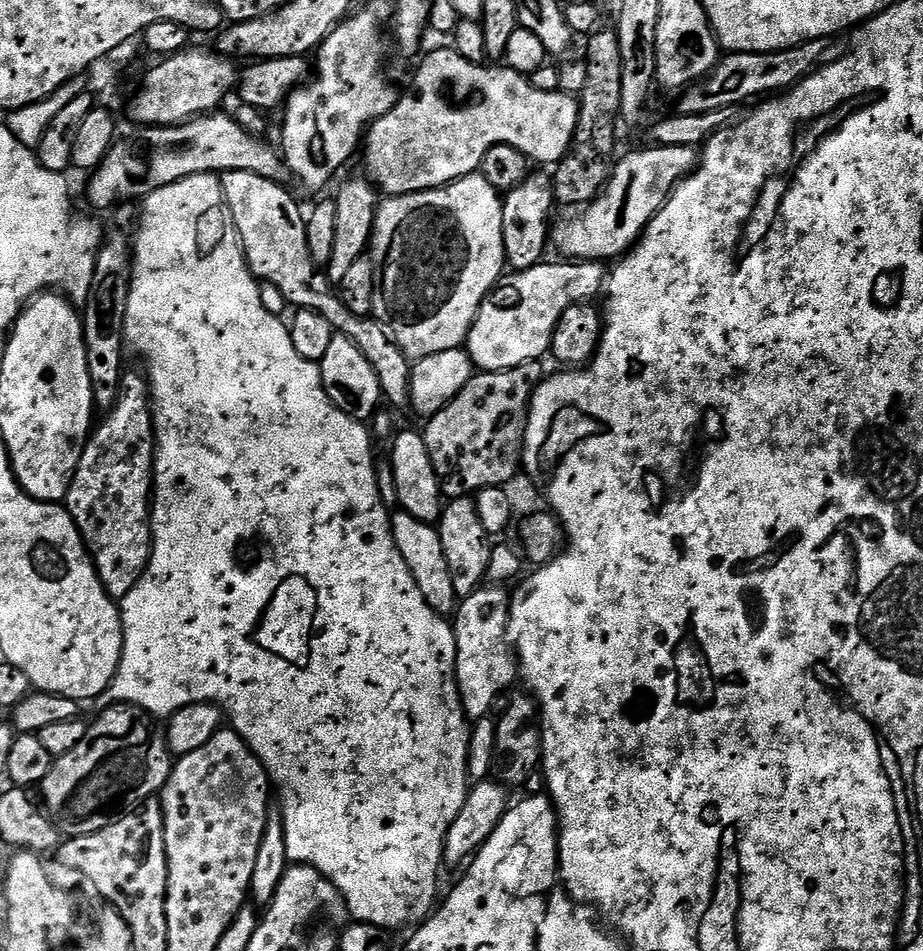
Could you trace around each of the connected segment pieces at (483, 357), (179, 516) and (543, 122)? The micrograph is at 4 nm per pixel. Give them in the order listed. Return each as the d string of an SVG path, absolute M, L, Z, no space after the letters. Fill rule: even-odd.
M541 262L534 265L532 268L522 268L513 271L511 274L505 275L500 283L489 292L488 296L482 302L482 306L478 310L478 314L472 323L472 329L468 331L468 339L466 341L466 351L468 357L472 360L473 365L481 372L501 372L502 370L510 370L514 366L522 366L531 360L540 360L549 355L552 346L552 335L554 334L554 326L558 326L558 318L562 318L562 314L571 304L577 302L592 302L597 298L596 295L601 295L602 289L606 284L606 268L600 262L559 262L560 264L548 264L549 262Z
M203 172L203 173L202 173L202 174L194 174L194 175L193 175L193 176L187 176L187 177L186 177L186 178L182 178L182 179L181 179L181 180L179 180L179 181L178 181L178 182L174 182L174 183L173 183L173 184L171 184L171 185L170 185L170 186L162 186L162 187L161 187L161 188L159 188L159 189L158 189L158 190L154 190L154 191L153 191L153 192L149 192L149 193L148 193L148 195L147 195L147 196L145 196L145 197L143 197L143 200L142 200L142 204L144 204L144 209L142 209L142 210L141 210L141 212L140 212L140 216L139 216L139 212L138 212L138 224L139 224L139 220L140 220L140 229L138 229L138 230L137 230L137 232L136 232L136 240L135 240L135 236L134 236L134 243L133 243L133 244L132 244L132 289L131 289L131 290L130 290L130 298L129 298L129 299L128 299L128 305L127 305L127 306L126 306L126 322L125 322L125 323L124 323L124 338L125 338L125 341L126 341L126 344L127 344L127 347L128 347L128 348L129 348L129 349L131 349L131 351L132 351L132 348L133 348L133 350L134 350L134 351L136 351L136 352L137 352L137 354L138 354L138 355L140 355L140 356L141 356L141 358L142 358L142 359L144 359L144 364L145 364L145 366L144 366L144 365L143 365L143 367L144 367L144 368L145 368L145 369L146 369L146 375L147 375L147 377L148 377L148 379L149 379L149 381L150 381L150 395L151 395L151 397L152 397L152 426L153 426L153 428L155 428L155 430L156 430L156 442L155 442L155 445L156 445L156 462L155 462L155 465L154 465L154 495L153 495L153 498L152 498L152 553L151 553L151 554L150 554L150 558L149 558L149 559L148 559L148 568L147 568L147 570L146 570L146 571L145 571L145 572L144 572L144 573L143 573L143 574L142 574L142 578L138 578L138 582L137 582L137 583L136 583L136 585L135 585L135 586L134 586L134 590L130 590L130 594L126 594L126 595L125 595L125 596L124 596L124 599L123 599L123 600L121 600L121 601L119 601L119 606L120 606L120 617L121 617L121 618L122 618L122 626L123 626L123 627L124 627L124 645L123 645L123 646L122 646L122 658L121 658L121 659L120 659L120 665L119 665L119 666L118 666L118 670L117 670L117 671L116 671L116 673L115 673L115 674L114 674L114 678L113 678L113 679L112 679L112 681L111 681L111 682L110 682L110 686L109 686L109 687L108 687L108 688L107 688L107 690L106 690L106 691L105 691L105 692L104 692L104 693L102 693L102 695L100 695L100 697L99 697L99 698L98 698L98 699L97 699L97 700L96 700L96 701L95 701L95 702L94 702L94 704L95 704L95 707L97 707L97 709L100 709L100 710L103 710L103 709L106 709L106 708L111 708L111 707L112 707L112 705L114 705L114 704L132 704L132 705L133 705L133 706L135 706L135 707L136 707L136 708L141 708L141 709L142 709L142 710L146 710L146 711L147 711L147 712L149 712L149 714L150 714L150 715L152 715L152 716L153 716L153 718L167 718L167 717L170 717L170 716L172 716L172 715L174 715L174 714L175 714L175 712L176 712L176 711L178 711L178 709L180 709L180 708L185 708L185 707L186 707L186 706L190 706L190 705L191 705L191 704L214 704L214 705L216 705L216 707L217 707L217 708L219 708L219 709L220 709L220 711L221 711L221 713L223 713L223 715L224 715L224 716L225 716L225 717L227 717L227 719L228 719L228 716L229 716L229 718L230 718L230 719L232 719L232 724L230 724L230 728L231 728L231 731L233 731L233 732L237 732L237 733L238 733L238 734L239 734L239 736L240 736L240 737L241 737L241 738L243 738L243 740L245 740L245 742L246 742L246 743L248 743L248 745L249 745L249 746L250 746L250 750L251 750L251 751L252 751L252 753L253 753L253 754L255 754L255 755L256 755L256 756L257 756L257 758L258 758L258 759L260 759L260 761L261 761L261 762L262 762L262 766L263 766L263 767L264 767L264 769L265 769L265 770L266 770L266 771L267 771L267 772L268 772L268 779L269 779L269 781L271 781L271 783L272 783L272 784L273 784L273 785L274 785L274 788L275 788L275 791L276 791L276 788L277 788L277 790L278 790L278 791L280 791L280 801L278 801L278 804L279 804L279 807L280 807L280 808L281 808L281 809L282 809L282 815L283 815L283 817L284 817L284 829L285 829L285 830L286 830L286 854L287 854L287 855L288 855L288 858L289 858L289 861L291 861L291 863L292 863L292 864L309 864L309 866L310 866L310 867L311 867L311 868L313 868L313 869L314 869L314 870L318 870L318 871L319 871L319 872L320 872L320 873L322 873L322 874L323 874L323 876L325 876L325 878L327 878L327 879L328 879L328 881L330 881L330 882L331 882L331 884L332 884L332 885L333 885L333 886L335 886L335 887L336 887L336 888L337 888L337 890L338 890L338 891L339 891L339 892L340 892L340 893L341 893L341 894L342 894L342 898L343 898L343 899L344 899L344 901L345 901L345 902L346 902L346 906L347 906L347 907L348 907L348 915L349 915L349 917L351 917L351 919L352 919L352 920L353 920L353 921L356 921L356 922L359 922L359 923L361 923L361 924L373 924L373 925L374 925L374 926L378 926L378 927L379 927L379 928L382 928L382 929L388 929L388 930L393 930L393 929L392 929L392 928L400 928L400 927L402 927L402 926L403 926L403 924L412 924L412 925L411 925L411 926L416 926L416 925L419 925L419 924L420 924L420 923L421 923L421 922L423 922L423 921L425 921L425 920L427 920L427 919L428 919L428 917L429 917L429 916L431 916L431 915L432 915L432 913L433 913L433 911L434 911L434 905L435 905L435 904L436 904L436 903L437 903L437 900L438 900L438 895L437 895L437 896L436 896L436 891L438 891L438 890L439 890L439 888L440 888L440 868L441 868L441 869L442 869L442 865L443 865L443 864L444 864L444 843L445 843L445 842L446 842L446 834L447 834L447 833L448 833L448 831L449 831L449 830L450 830L450 826L451 826L451 825L452 825L452 823L453 823L453 822L454 822L454 818L458 818L458 810L462 810L462 806L463 806L463 805L464 805L464 803L465 803L465 802L466 802L466 798L467 798L467 797L468 797L468 789L469 789L469 787L470 787L470 781L469 781L469 779L468 779L468 755L469 755L469 754L470 754L470 734L471 734L471 733L472 733L472 730L471 730L471 727L470 727L470 721L469 721L469 719L468 719L468 715L466 715L466 714L465 714L465 712L464 712L464 707L463 707L463 706L462 706L462 702L461 702L461 701L460 701L460 691L459 691L459 690L458 690L458 686L457 686L457 685L456 685L456 633L455 633L455 631L454 631L454 628L453 628L453 625L452 625L452 624L451 624L451 623L449 623L449 621L448 621L448 620L447 620L447 619L445 619L445 617L442 617L442 616L439 616L439 615L438 615L438 613L437 613L437 612L435 612L435 610L434 610L434 609L432 609L432 607L431 607L431 606L430 606L430 605L428 605L428 603L427 603L427 602L426 602L426 598L422 598L422 590L418 590L418 586L417 586L417 585L416 585L416 583L415 583L415 582L414 582L414 578L413 578L413 577L412 577L412 575L411 575L411 574L410 574L410 570L409 570L409 569L408 569L408 567L407 567L407 566L406 566L406 561L405 561L405 560L403 560L403 558L402 558L402 554L398 554L398 546L394 546L394 534L393 534L393 533L392 533L392 522L391 522L391 519L390 519L390 509L389 509L389 508L388 508L388 507L387 507L387 506L386 506L386 505L384 505L384 503L383 503L383 502L382 502L382 498L381 498L381 497L380 497L380 495L379 495L379 494L378 494L378 482L377 482L377 481L376 481L376 460L375 460L375 459L374 459L374 455L373 455L373 456L372 456L372 444L373 444L373 445L374 445L374 440L373 440L373 437L372 437L372 436L371 436L371 435L370 435L370 432L369 432L369 429L368 429L368 428L367 428L367 427L365 427L365 425L364 425L364 424L363 424L363 423L361 423L361 421L359 421L359 420L355 420L355 418L354 418L354 417L353 417L353 416L351 416L351 415L350 415L350 414L346 414L346 413L345 413L345 412L343 412L343 411L342 411L342 410L338 410L338 406L334 406L334 402L330 402L330 398L329 398L329 397L328 397L328 395L327 395L327 394L326 394L326 390L325 390L325 389L324 389L324 383L323 383L323 382L322 382L322 374L321 374L321 373L320 373L320 365L319 365L319 363L317 363L317 361L314 361L314 360L307 360L307 359L306 359L306 358L302 358L302 354L298 354L298 350L294 350L294 342L293 342L293 341L292 341L292 333L291 333L291 331L290 331L290 328L289 328L289 325L288 325L288 324L287 324L287 323L285 323L285 321L284 321L284 320L283 320L283 319L281 319L281 317L279 317L279 316L275 316L275 315L274 315L274 314L270 314L270 310L266 310L266 306L262 306L262 294L261 294L261 293L260 293L260 285L261 285L261 281L259 281L259 280L257 280L257 279L256 279L256 277L255 277L255 276L253 276L253 274L252 274L252 272L251 272L251 271L250 271L250 270L249 270L249 269L248 269L248 259L246 259L246 257L245 257L245 256L244 256L244 248L243 248L243 246L241 246L241 244L240 244L240 235L238 235L238 234L237 234L237 233L236 233L236 227L235 227L235 226L234 226L234 218L233 218L233 217L232 217L232 215L231 215L231 214L230 214L230 206L229 206L229 205L228 205L228 203L227 203L227 202L226 202L226 198L225 198L225 197L224 197L224 185L223 185L223 183L222 183L222 180L221 180L221 177L220 177L220 176L219 176L219 175L216 175L216 174L213 174L213 173L211 173L211 172Z
M451 47L440 48L421 62L412 80L412 92L405 96L403 93L396 105L385 116L372 121L367 129L366 147L363 149L367 175L385 197L425 192L473 175L486 154L499 144L514 146L514 150L535 163L537 160L540 163L537 165L555 166L567 156L568 149L572 147L580 113L577 97L567 96L566 92L538 90L525 73L516 72L507 66L471 64Z

